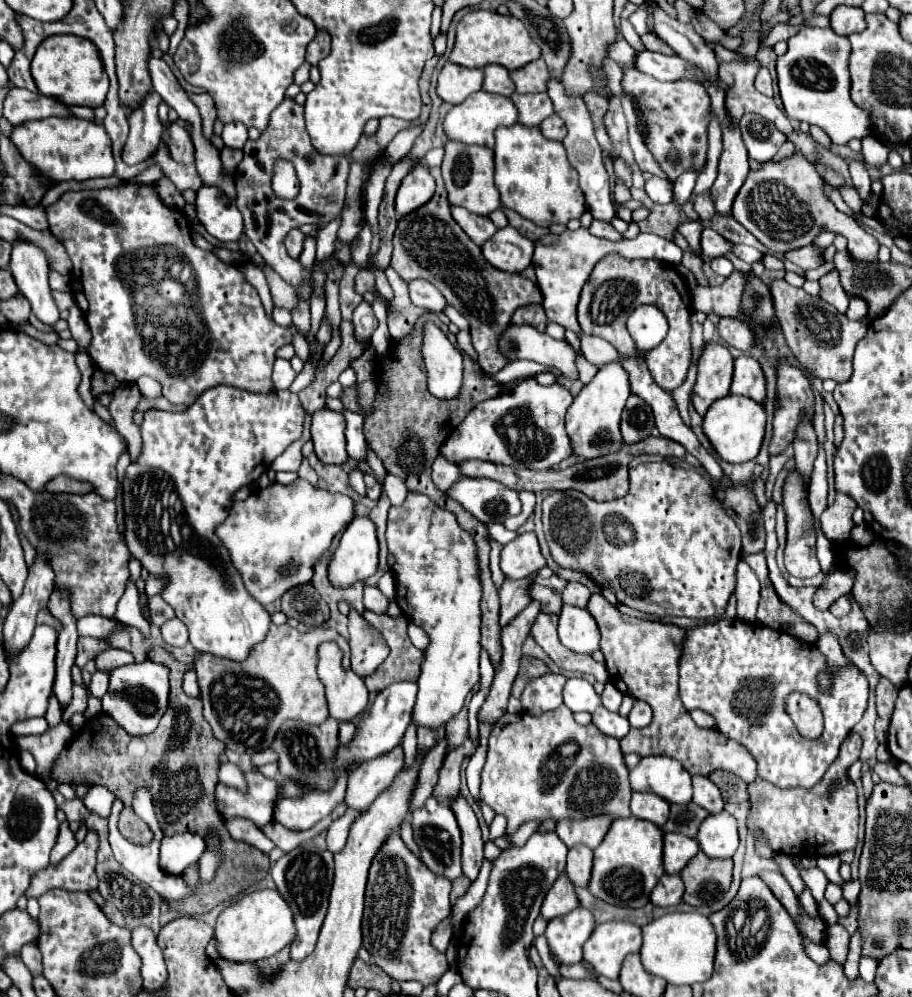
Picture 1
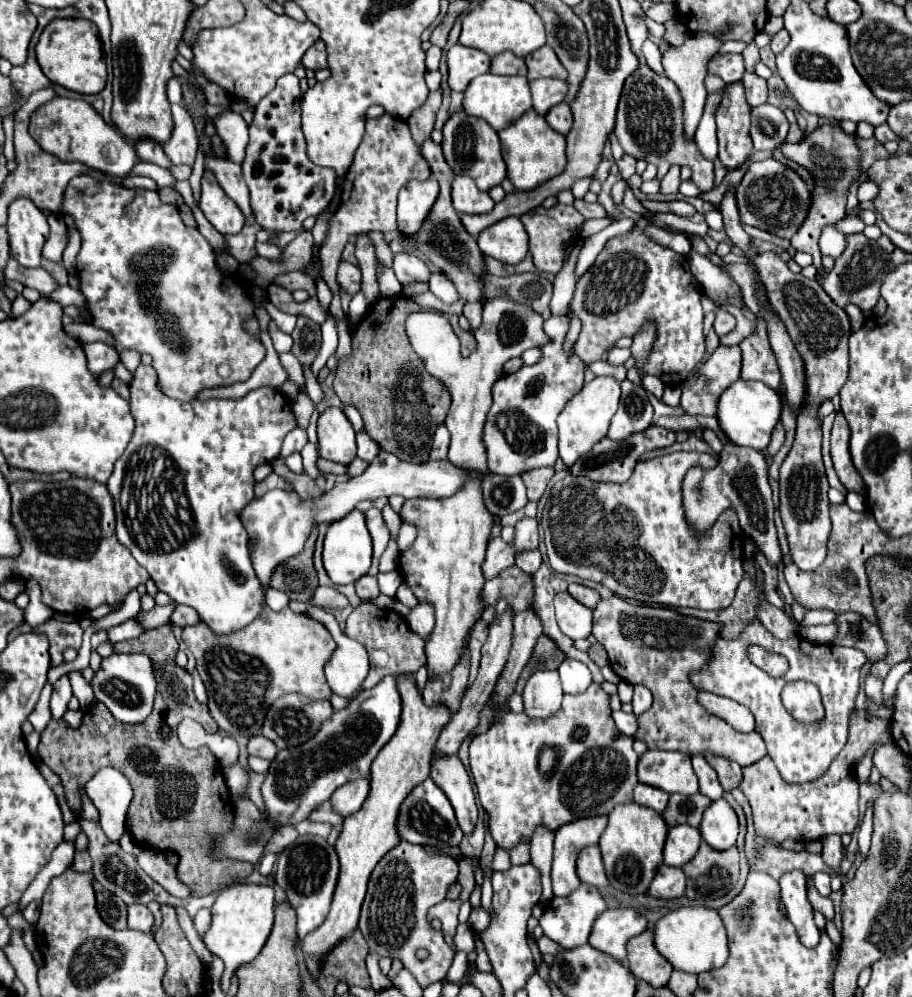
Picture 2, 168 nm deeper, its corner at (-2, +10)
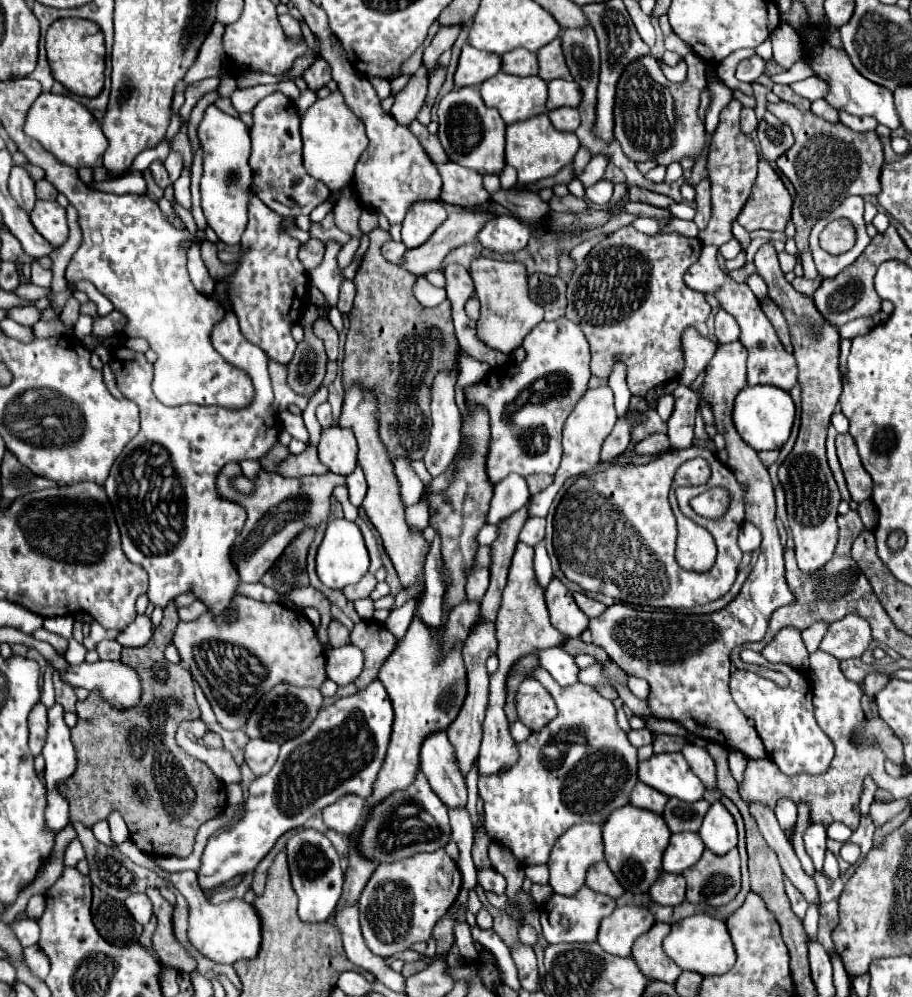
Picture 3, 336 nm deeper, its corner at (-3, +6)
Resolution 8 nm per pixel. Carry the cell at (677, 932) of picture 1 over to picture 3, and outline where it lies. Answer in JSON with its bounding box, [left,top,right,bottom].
[663,913,735,977]

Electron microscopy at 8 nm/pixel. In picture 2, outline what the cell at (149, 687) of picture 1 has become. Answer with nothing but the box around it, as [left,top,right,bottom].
[92,655,156,723]

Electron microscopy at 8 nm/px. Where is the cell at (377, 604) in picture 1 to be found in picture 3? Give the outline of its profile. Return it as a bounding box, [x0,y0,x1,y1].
[343,573,377,601]

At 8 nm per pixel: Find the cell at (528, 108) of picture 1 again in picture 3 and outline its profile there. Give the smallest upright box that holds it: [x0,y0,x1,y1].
[547,79,581,111]

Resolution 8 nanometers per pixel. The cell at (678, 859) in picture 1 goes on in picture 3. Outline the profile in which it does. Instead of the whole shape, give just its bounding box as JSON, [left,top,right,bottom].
[663,833,705,873]

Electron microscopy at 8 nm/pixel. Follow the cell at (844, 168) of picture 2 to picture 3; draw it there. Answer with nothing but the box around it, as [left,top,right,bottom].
[767,101,883,279]

